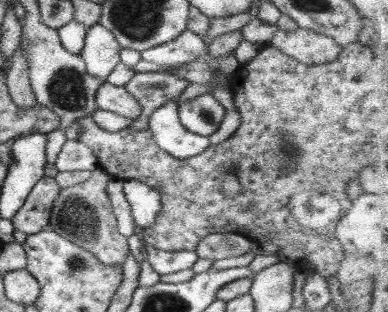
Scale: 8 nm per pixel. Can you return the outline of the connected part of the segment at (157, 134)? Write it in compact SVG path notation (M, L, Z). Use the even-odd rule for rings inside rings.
M177 101L167 108L158 109L148 119L150 133L156 145L178 159L186 159L202 153L210 147L209 137L188 131L179 118Z

